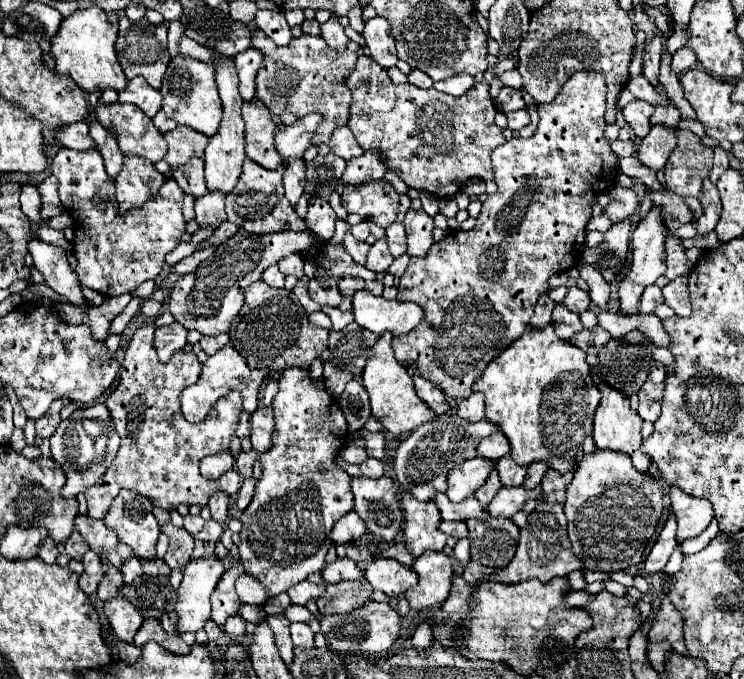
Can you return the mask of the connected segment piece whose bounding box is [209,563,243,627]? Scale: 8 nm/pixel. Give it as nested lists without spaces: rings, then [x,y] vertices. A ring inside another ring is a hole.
[[[235,563],[233,567],[229,567],[223,573],[221,581],[217,583],[217,587],[215,587],[213,595],[211,595],[211,607],[213,609],[211,609],[209,619],[215,621],[219,627],[225,625],[227,617],[237,615],[237,611],[239,611],[241,601],[239,601],[239,597],[235,593],[235,579],[239,575],[243,575],[243,569],[241,569],[241,563]]]

